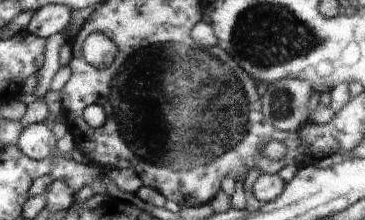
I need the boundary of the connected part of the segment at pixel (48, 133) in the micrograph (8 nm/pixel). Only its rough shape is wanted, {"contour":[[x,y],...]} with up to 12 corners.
{"contour":[[36,121],[22,129],[18,149],[38,160],[51,156],[57,139]]}

